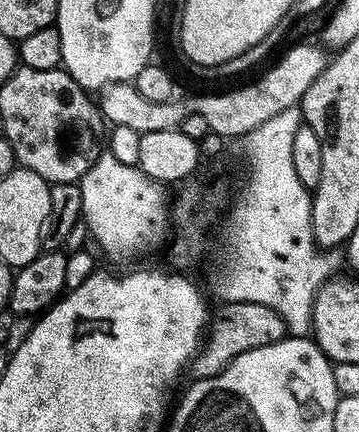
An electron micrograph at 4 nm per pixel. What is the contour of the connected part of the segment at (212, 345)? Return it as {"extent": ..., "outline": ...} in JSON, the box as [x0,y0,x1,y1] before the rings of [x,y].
{"extent":[192,302,287,379],"outline":[[[222,302],[219,307],[219,310],[213,311],[208,337],[200,353],[193,359],[192,371],[194,370],[195,379],[216,376],[224,372],[224,368],[228,368],[228,364],[236,360],[236,356],[244,356],[244,352],[252,352],[252,348],[264,348],[264,344],[276,344],[281,338],[287,337],[286,322],[280,312],[272,312],[272,308],[264,304]]]}

